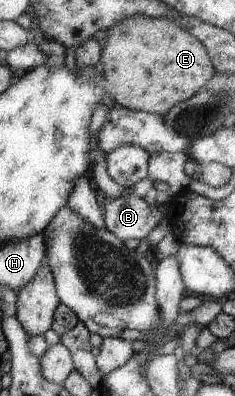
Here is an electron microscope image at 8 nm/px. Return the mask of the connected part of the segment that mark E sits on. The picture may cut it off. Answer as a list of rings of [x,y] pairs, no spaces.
[[[134,16],[108,30],[99,69],[117,105],[164,116],[180,102],[193,98],[214,77],[216,66],[196,36],[170,18]]]

